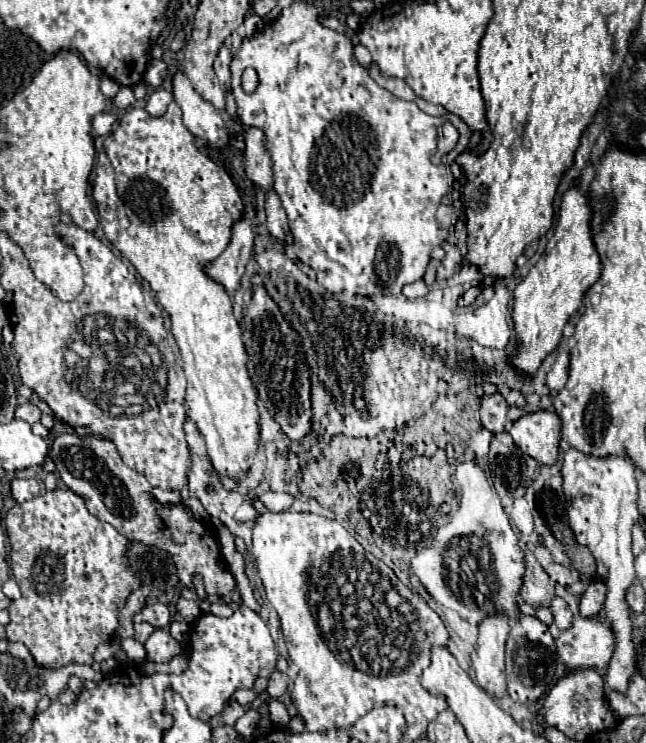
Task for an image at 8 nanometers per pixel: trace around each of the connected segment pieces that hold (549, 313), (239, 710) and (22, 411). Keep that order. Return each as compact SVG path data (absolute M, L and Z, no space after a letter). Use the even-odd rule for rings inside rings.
M573 183L561 199L559 219L553 237L547 241L545 253L531 267L529 275L513 291L513 325L521 341L513 365L523 373L533 375L539 363L559 345L567 319L579 309L585 291L601 275L601 259L591 235L591 207L589 197Z
M229 701L227 703L227 707L219 713L219 715L215 715L215 717L211 717L209 719L209 725L211 727L219 727L219 725L233 725L241 715L243 715L245 711L243 711L243 707L237 703L237 701Z
M23 403L23 405L19 405L15 409L15 419L23 419L27 423L35 423L35 421L41 419L41 411L31 403Z

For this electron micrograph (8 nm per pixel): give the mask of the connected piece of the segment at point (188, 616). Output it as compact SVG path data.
M179 599L179 603L177 603L177 611L183 615L183 619L185 619L185 623L193 623L197 617L199 617L199 605L195 603L195 601L187 601L187 599Z

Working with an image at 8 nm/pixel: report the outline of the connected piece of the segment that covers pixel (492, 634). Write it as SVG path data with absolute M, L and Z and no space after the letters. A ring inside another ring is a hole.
M493 615L481 621L475 655L471 655L471 667L475 669L477 683L501 699L507 693L505 683L505 641L509 635L509 619Z

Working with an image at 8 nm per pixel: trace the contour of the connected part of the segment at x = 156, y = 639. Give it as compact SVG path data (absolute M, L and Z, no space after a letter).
M155 629L145 643L147 659L153 663L167 663L181 653L179 641L175 641L167 629Z

